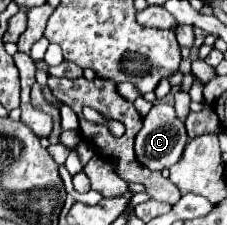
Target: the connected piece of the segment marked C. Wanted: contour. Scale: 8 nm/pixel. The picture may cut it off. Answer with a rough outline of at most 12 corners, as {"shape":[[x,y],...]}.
{"shape":[[154,103],[136,135],[152,171],[174,165],[188,143],[174,107]]}

